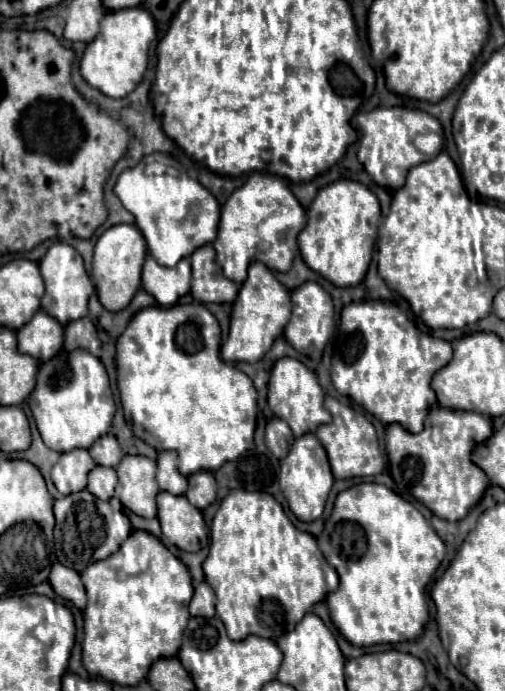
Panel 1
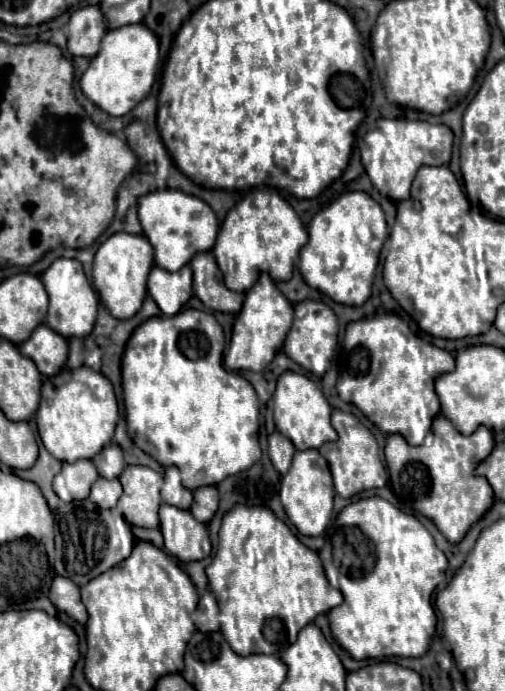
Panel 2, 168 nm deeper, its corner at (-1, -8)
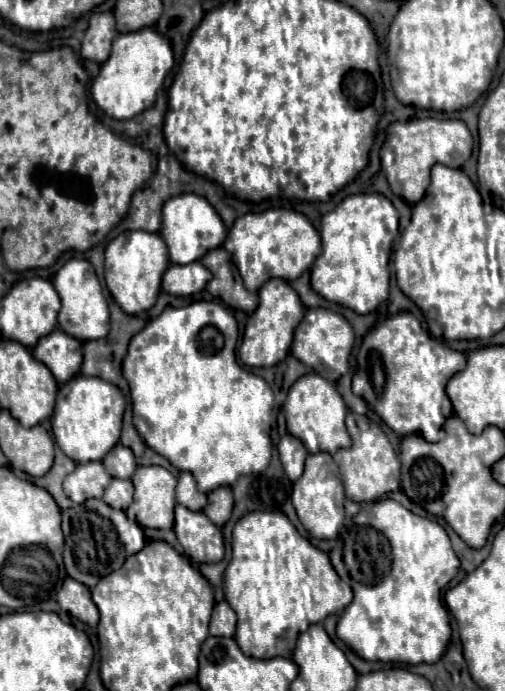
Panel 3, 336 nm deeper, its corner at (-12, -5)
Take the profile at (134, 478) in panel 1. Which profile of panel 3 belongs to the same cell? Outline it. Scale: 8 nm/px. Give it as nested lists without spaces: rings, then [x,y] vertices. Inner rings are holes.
[[[158,465],[138,467],[132,475],[134,515],[142,527],[172,529],[174,521],[174,487],[176,477]]]

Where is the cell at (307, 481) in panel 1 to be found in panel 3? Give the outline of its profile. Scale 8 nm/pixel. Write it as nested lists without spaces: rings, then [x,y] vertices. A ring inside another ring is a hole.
[[[310,453],[306,457],[304,473],[294,483],[292,489],[292,503],[296,507],[298,519],[304,525],[304,529],[318,539],[332,539],[338,535],[338,529],[344,521],[344,487],[340,481],[338,467],[330,453]]]

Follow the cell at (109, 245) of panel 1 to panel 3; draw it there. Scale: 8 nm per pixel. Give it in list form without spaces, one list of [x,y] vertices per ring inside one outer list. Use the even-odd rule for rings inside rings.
[[[124,231],[106,247],[104,281],[122,311],[128,315],[138,315],[156,303],[156,297],[160,293],[160,277],[168,265],[168,251],[164,239],[158,233]]]

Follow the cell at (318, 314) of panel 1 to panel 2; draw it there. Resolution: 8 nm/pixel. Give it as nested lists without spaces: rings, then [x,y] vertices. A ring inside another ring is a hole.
[[[303,300],[303,302],[295,304],[295,320],[285,338],[283,352],[291,360],[295,360],[301,368],[305,368],[307,372],[311,372],[315,376],[323,376],[331,364],[331,356],[337,346],[337,330],[339,330],[337,316],[333,314],[333,310],[327,304],[315,302],[315,300]]]

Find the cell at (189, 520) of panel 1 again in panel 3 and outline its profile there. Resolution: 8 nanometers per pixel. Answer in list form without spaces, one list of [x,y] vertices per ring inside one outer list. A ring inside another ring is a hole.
[[[176,505],[174,533],[184,547],[184,553],[194,563],[214,563],[224,557],[224,541],[220,527],[212,525],[202,511],[190,511]]]

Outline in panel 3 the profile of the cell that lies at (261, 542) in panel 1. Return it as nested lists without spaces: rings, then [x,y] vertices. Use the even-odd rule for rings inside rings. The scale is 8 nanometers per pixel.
[[[252,511],[236,525],[232,535],[232,559],[224,571],[224,595],[238,615],[236,643],[256,659],[290,657],[298,633],[308,625],[324,621],[330,613],[340,613],[353,599],[351,587],[338,577],[328,555],[302,537],[284,513]]]

